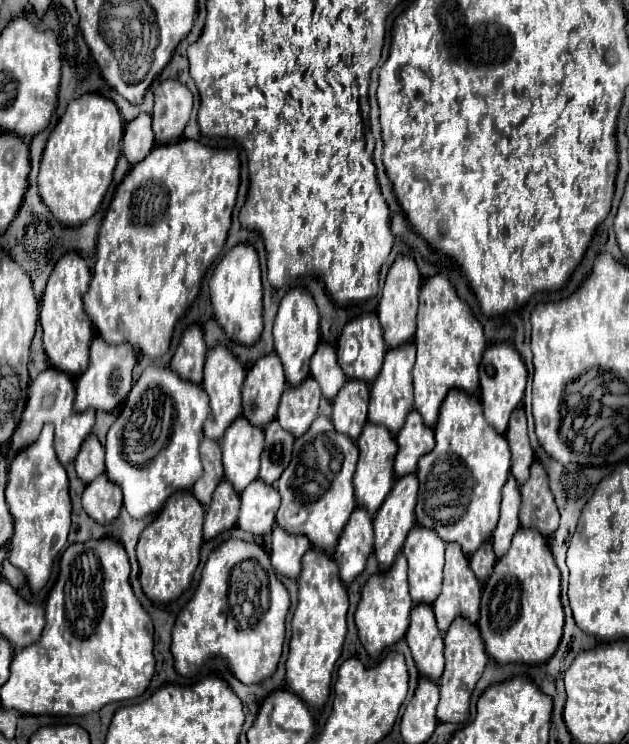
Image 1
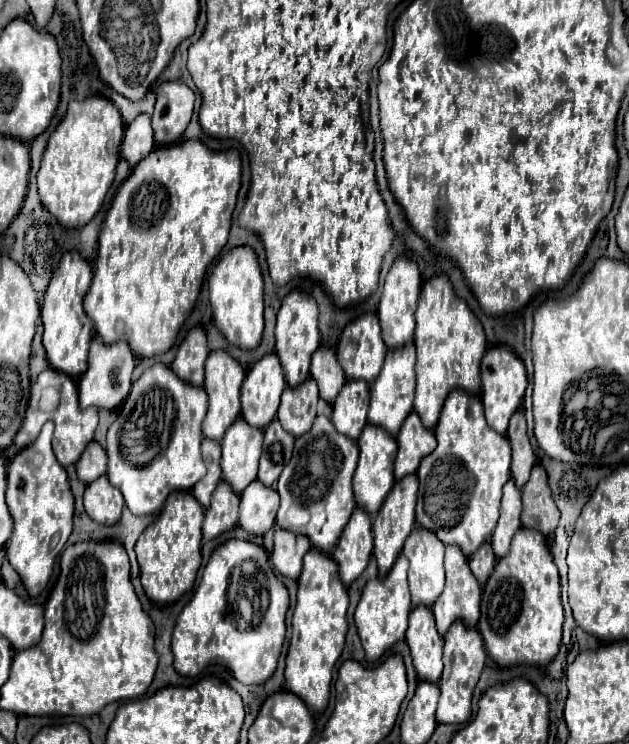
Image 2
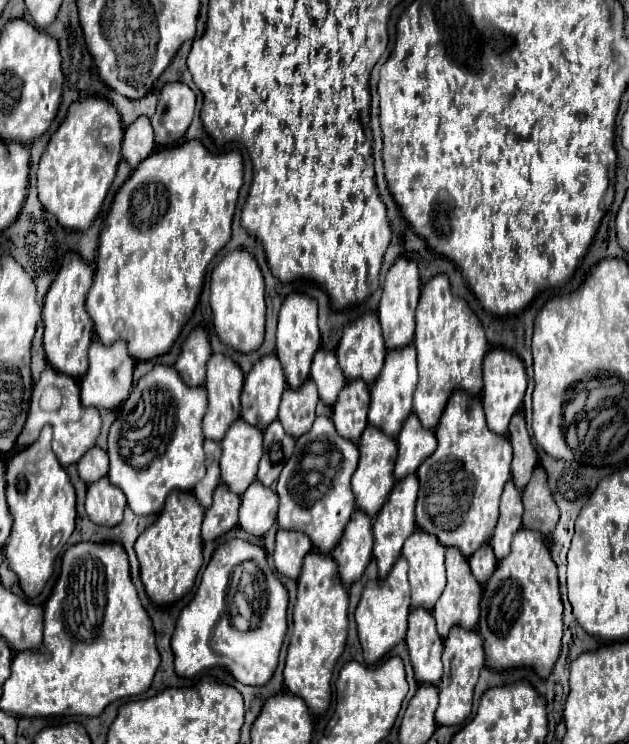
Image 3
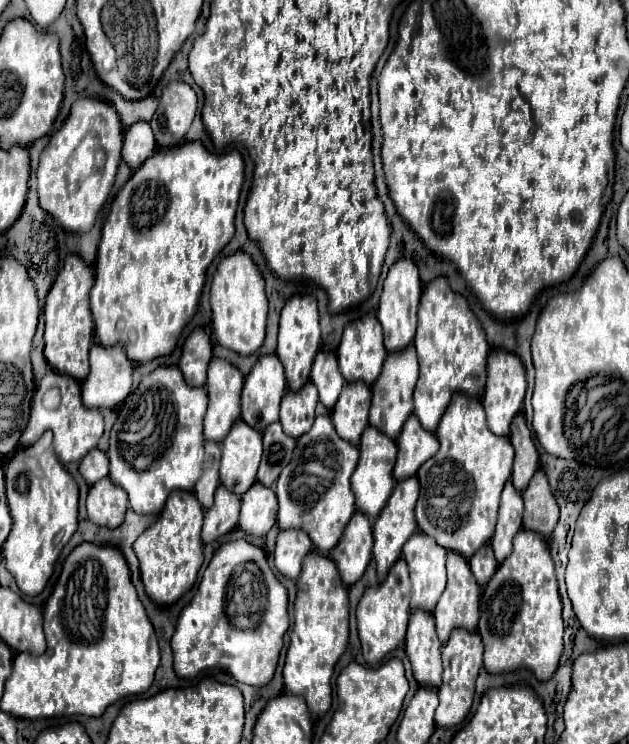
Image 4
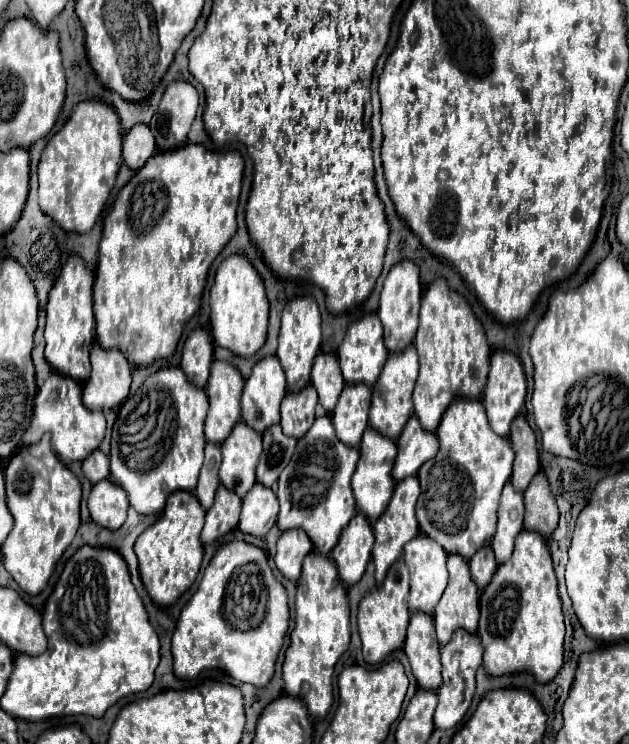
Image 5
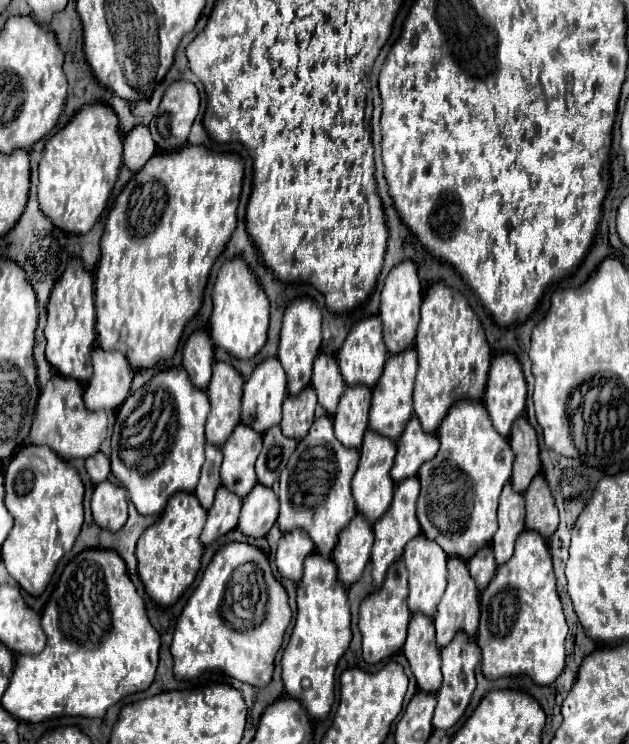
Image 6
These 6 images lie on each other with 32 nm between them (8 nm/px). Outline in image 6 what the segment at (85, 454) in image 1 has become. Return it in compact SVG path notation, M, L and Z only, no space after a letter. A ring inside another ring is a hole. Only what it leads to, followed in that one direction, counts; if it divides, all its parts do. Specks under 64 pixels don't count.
M102 452L86 458L86 472L94 484L104 482L110 476L110 460Z

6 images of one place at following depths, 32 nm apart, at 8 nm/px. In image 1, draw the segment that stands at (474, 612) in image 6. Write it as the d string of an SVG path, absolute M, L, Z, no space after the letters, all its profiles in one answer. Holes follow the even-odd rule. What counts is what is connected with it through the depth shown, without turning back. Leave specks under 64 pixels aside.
M446 544L444 586L432 604L438 628L446 632L458 616L466 616L466 620L476 624L480 616L480 592L480 582L470 570L462 548L458 544Z

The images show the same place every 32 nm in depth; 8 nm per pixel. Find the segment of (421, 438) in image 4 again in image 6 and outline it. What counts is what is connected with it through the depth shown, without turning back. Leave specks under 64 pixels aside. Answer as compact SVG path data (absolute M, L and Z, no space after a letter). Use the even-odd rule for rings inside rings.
M412 418L406 424L404 434L398 440L398 454L396 454L396 462L392 466L392 478L394 482L400 482L404 478L416 476L420 466L430 460L432 456L436 456L438 452L438 438L432 434L426 434L420 428L418 418Z

